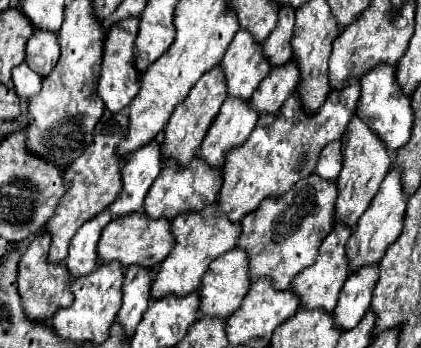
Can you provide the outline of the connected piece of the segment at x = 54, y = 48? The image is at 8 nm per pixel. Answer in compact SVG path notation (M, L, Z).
M35 30L31 40L27 42L27 60L25 60L39 76L51 74L51 68L59 62L59 42L51 32Z

